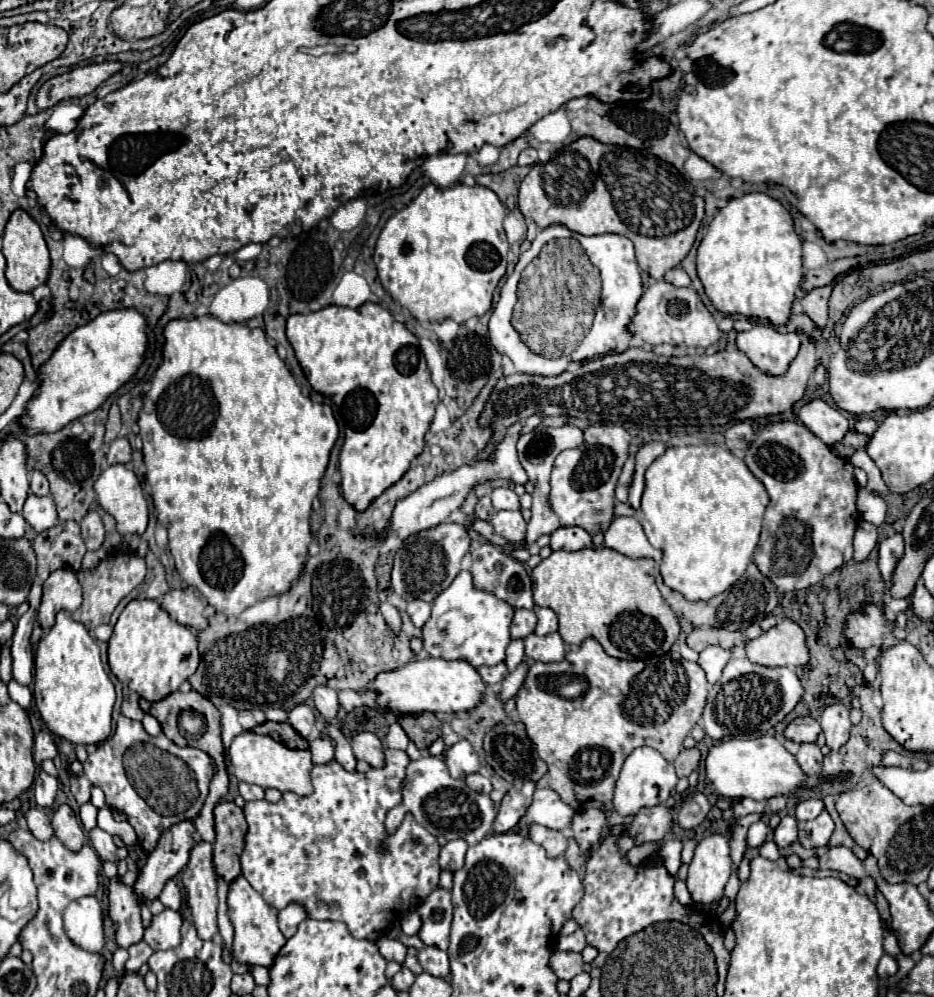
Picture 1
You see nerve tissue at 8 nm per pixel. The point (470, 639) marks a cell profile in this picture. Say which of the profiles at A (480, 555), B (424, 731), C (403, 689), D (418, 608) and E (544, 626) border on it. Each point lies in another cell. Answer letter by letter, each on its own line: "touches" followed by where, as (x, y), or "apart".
A: touches (487, 590)
B: apart
C: touches (451, 659)
D: touches (429, 615)
E: apart

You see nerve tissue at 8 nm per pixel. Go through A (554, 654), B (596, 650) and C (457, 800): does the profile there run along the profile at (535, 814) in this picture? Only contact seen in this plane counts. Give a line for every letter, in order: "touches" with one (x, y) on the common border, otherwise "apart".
A: apart
B: touches (560, 797)
C: apart

